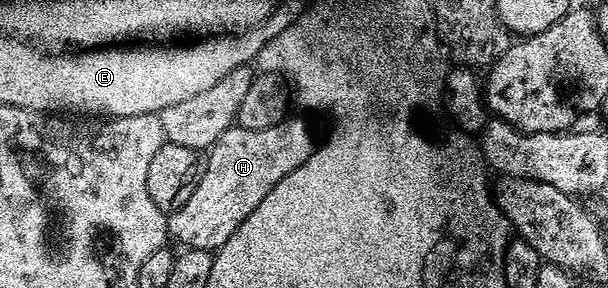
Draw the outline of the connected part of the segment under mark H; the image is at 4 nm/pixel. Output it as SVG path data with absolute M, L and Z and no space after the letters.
M289 116L274 124L274 128L262 128L262 132L254 132L250 128L234 124L226 132L222 132L222 136L218 136L216 143L207 151L208 159L203 159L202 169L190 198L167 215L169 239L177 238L181 242L179 245L189 250L219 250L222 244L230 240L230 236L238 232L238 224L242 224L242 220L246 220L246 216L250 216L250 212L258 208L262 196L266 196L266 192L270 192L270 188L274 188L278 180L290 176L294 168L306 164L313 149L314 141L312 142L312 134L308 131L307 124L295 116Z

